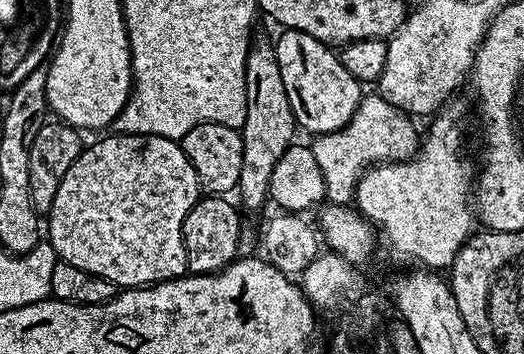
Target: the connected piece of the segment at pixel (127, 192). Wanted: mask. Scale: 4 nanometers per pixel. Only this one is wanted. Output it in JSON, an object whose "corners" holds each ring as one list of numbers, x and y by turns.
{"corners":[[111,134,104,136,97,144,92,144,81,151,80,156,66,170,66,178,62,178,62,186,58,186,58,194,54,194,54,206,46,214,46,240,56,251,59,259,70,262,70,266,78,266,78,270,86,270,90,274,98,274,98,278,106,278,116,285,117,289,147,288,150,284,160,284,163,280,176,280,188,272,188,259,182,226,186,222,186,214,201,199,202,189,194,174,194,166,190,166,190,158,180,149,179,143,161,136,122,136]]}

